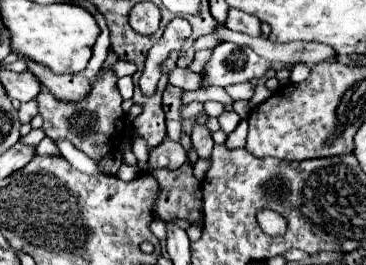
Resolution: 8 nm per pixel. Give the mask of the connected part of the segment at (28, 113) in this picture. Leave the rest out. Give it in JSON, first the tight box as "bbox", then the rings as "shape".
{"bbox":[19,100,37,124],"shape":[[[31,100],[27,104],[21,104],[21,108],[19,108],[19,120],[21,120],[21,124],[29,124],[33,116],[37,116],[37,102]]]}

